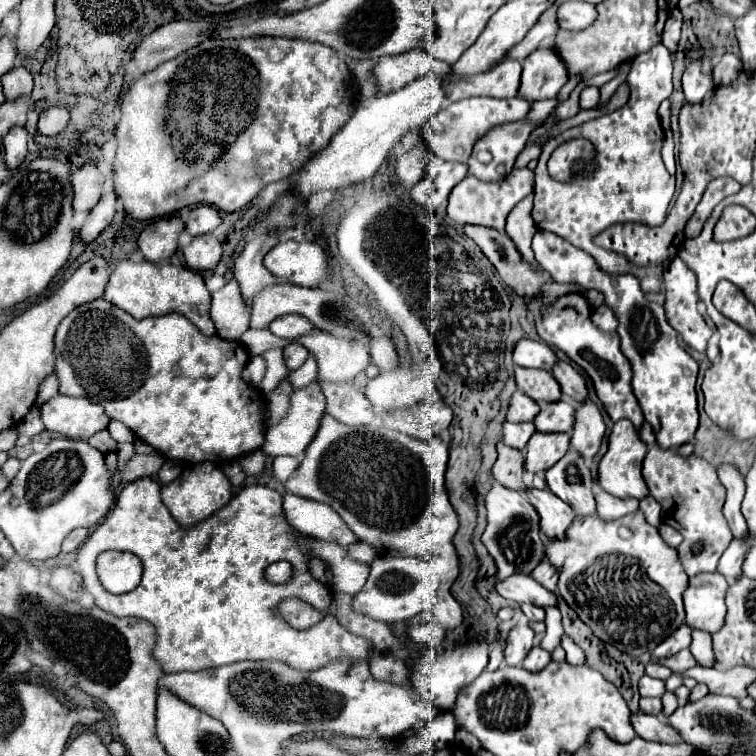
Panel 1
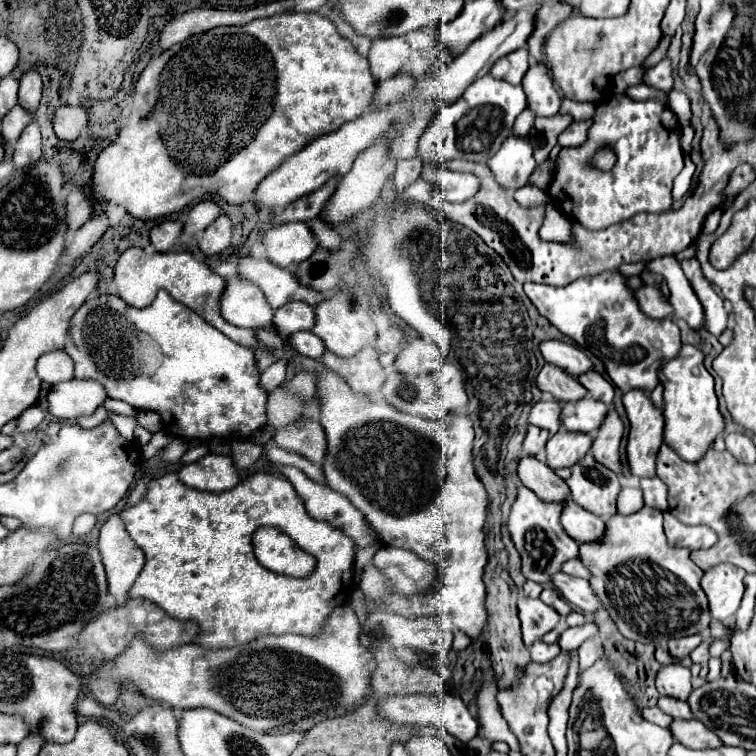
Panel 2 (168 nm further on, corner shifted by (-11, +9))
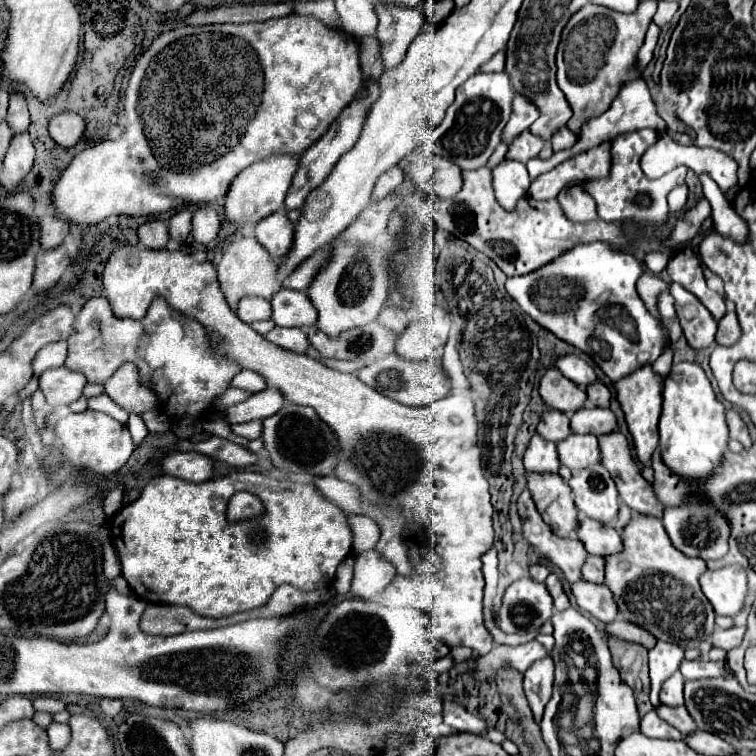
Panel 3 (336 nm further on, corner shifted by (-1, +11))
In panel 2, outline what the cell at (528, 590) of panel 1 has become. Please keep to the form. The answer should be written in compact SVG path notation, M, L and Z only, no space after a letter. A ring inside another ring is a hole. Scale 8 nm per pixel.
M556 573L556 575L552 575L550 581L558 589L558 593L566 601L572 603L572 607L576 607L580 611L588 611L588 613L594 613L600 607L600 601L594 595L594 591L590 589L586 579L578 579L578 577L572 577L572 575Z

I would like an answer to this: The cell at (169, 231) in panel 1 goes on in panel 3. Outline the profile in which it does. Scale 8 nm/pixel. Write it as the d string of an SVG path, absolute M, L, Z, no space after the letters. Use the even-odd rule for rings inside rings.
M148 221L138 227L138 237L148 249L164 249L168 243L168 227L164 221Z

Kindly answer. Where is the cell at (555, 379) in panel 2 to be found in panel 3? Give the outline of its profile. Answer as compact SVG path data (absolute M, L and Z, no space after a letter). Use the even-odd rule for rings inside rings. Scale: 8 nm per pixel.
M548 369L540 381L540 395L544 403L552 409L564 413L576 413L586 405L586 391L566 379L558 369Z

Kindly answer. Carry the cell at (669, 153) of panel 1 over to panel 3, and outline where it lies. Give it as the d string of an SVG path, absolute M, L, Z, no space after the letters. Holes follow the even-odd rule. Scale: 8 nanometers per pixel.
M678 185L670 195L668 195L668 205L670 211L674 215L680 215L686 209L686 201L688 201L688 187L686 185Z

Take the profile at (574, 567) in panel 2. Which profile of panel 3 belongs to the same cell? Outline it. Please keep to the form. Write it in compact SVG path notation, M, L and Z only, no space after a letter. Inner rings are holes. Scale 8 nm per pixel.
M588 555L586 559L586 565L582 569L582 577L584 580L603 584L605 578L605 563L604 557L594 557L594 555Z

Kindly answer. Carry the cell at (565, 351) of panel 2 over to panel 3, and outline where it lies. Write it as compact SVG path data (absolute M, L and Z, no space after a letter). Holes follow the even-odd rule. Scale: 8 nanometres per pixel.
M576 355L558 357L558 359L556 359L556 367L558 367L570 381L574 381L574 383L580 385L580 387L588 387L590 383L598 381L594 367L588 365L584 359L576 357Z

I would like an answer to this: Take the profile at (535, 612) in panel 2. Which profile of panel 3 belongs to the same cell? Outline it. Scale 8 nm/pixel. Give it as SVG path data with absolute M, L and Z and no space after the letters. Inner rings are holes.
M532 577L514 581L502 597L496 613L496 623L504 633L530 633L538 631L552 615L552 597L546 583Z

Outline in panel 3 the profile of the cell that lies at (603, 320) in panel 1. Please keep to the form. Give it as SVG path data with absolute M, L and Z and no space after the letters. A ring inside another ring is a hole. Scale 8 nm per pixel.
M670 293L660 295L660 299L658 299L658 311L660 311L662 319L672 319L676 315L676 311L674 311L674 297Z

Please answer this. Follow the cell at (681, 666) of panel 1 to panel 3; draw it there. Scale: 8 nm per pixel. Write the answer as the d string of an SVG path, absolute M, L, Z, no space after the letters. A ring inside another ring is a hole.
M740 615L736 627L732 627L732 629L716 629L714 631L714 647L722 647L726 651L738 647L742 643L744 631L746 631L746 617Z

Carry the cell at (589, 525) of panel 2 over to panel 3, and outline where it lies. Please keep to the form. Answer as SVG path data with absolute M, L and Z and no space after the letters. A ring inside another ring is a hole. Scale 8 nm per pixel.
M582 517L576 533L590 555L606 557L606 555L614 555L622 551L622 535L608 525L602 525L600 521Z

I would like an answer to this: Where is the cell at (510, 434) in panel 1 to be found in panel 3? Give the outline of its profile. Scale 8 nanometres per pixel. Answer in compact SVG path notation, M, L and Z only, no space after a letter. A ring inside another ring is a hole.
M534 435L526 453L524 453L524 467L528 473L558 473L560 469L556 443L544 441L542 437Z

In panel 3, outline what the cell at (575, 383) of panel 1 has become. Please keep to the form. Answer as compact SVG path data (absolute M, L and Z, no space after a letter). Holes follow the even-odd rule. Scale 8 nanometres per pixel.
M596 381L588 387L588 401L598 407L610 407L610 397L612 397L610 389L600 381Z

